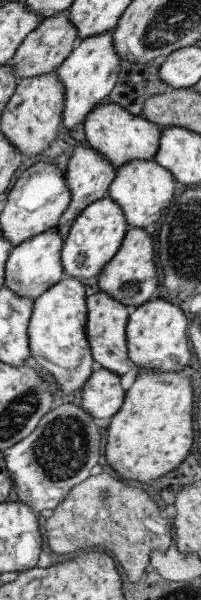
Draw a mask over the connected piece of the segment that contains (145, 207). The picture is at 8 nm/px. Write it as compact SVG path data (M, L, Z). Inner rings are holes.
M135 158L115 169L114 178L110 181L106 196L115 202L121 209L129 228L149 229L160 212L174 200L179 190L176 188L174 177L165 168L162 168L153 158L138 160Z

